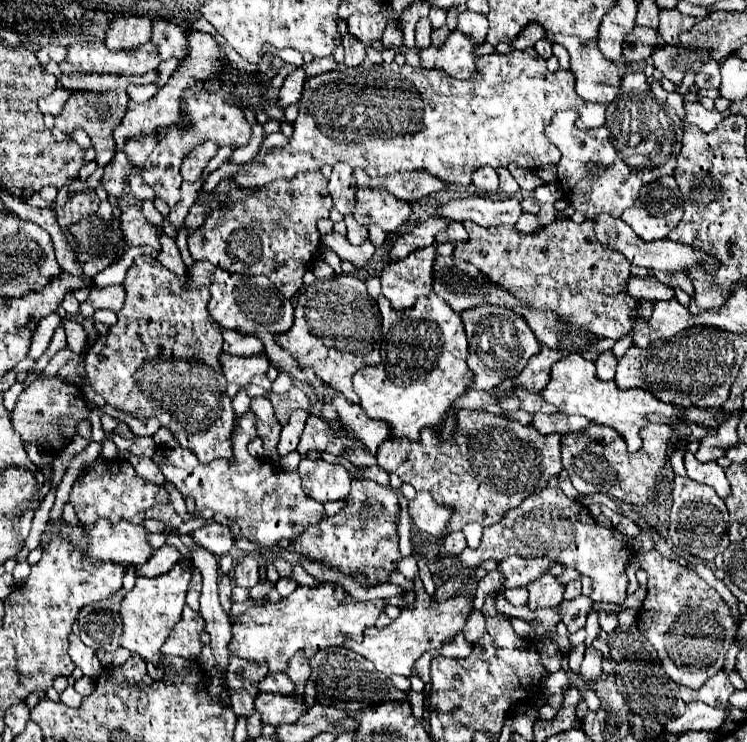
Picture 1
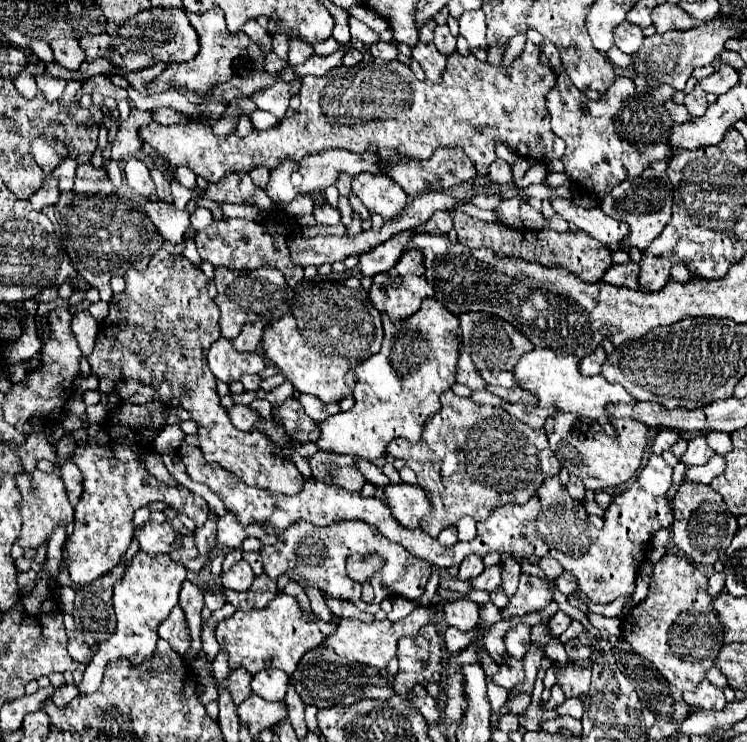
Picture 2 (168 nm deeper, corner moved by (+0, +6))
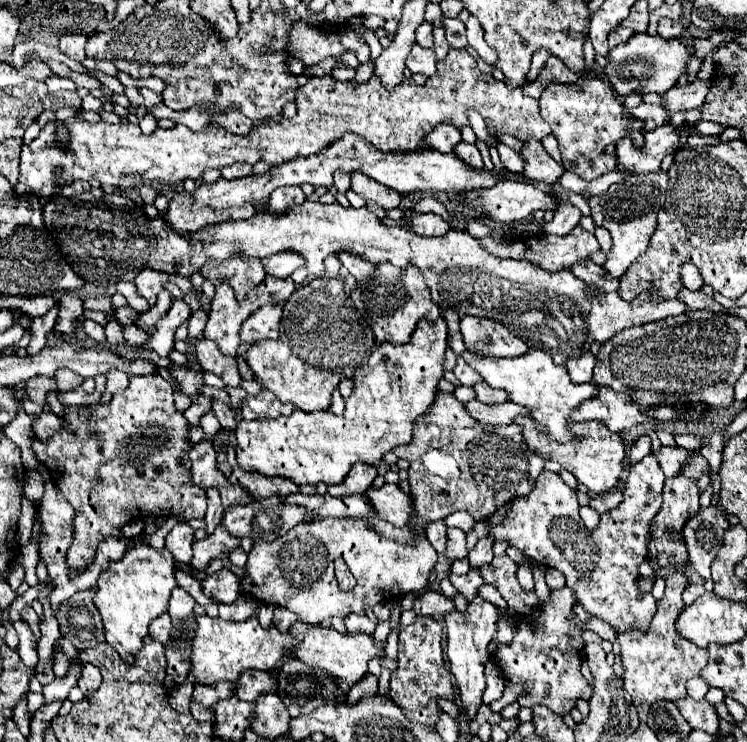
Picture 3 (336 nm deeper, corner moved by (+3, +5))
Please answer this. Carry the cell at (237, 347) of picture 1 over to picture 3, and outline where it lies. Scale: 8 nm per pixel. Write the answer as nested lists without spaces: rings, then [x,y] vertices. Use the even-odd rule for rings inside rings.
[[[282,304],[278,306],[264,306],[258,308],[254,314],[250,314],[242,328],[240,328],[240,338],[246,344],[256,344],[258,340],[276,340],[280,320],[282,320]]]

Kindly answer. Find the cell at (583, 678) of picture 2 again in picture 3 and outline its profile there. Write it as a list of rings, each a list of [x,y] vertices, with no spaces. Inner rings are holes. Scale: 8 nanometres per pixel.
[[[566,586],[552,590],[548,604],[542,604],[528,616],[519,617],[512,642],[496,648],[494,662],[502,670],[504,678],[524,684],[524,694],[518,698],[520,706],[532,708],[536,704],[544,704],[556,714],[568,714],[576,706],[578,698],[588,700],[588,696],[592,696],[592,690],[580,672],[582,652],[586,646],[582,632],[593,631],[610,643],[616,641],[616,632],[610,624],[596,617],[587,622],[578,620],[578,616],[572,612],[576,602],[572,588]]]

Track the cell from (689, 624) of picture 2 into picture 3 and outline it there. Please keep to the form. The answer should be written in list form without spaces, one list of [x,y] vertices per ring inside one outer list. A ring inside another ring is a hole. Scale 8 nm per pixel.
[[[672,570],[666,578],[666,594],[658,600],[658,610],[652,618],[648,632],[624,632],[618,636],[622,646],[622,662],[624,662],[624,688],[632,696],[632,704],[640,710],[650,706],[658,700],[676,702],[686,698],[686,680],[700,674],[704,664],[708,662],[708,652],[704,648],[696,648],[690,640],[684,640],[676,628],[676,616],[682,612],[682,592],[688,586],[688,580],[682,572]]]

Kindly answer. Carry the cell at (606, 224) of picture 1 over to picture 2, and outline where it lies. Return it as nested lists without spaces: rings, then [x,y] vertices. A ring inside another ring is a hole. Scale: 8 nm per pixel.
[[[553,199],[551,201],[555,211],[567,219],[569,223],[575,223],[581,231],[587,231],[593,239],[597,239],[603,245],[621,243],[629,235],[629,227],[623,221],[611,219],[601,207],[579,207],[569,199]]]

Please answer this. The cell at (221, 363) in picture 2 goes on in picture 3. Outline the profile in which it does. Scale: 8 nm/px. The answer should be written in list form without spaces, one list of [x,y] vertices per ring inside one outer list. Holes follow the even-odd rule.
[[[200,338],[196,342],[196,360],[202,366],[202,370],[216,374],[226,386],[238,386],[242,380],[238,374],[236,356],[222,354],[216,348],[216,344],[208,338]]]

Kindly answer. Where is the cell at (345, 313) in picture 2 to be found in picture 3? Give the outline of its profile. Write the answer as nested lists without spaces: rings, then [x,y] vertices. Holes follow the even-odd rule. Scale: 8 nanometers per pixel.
[[[316,278],[298,286],[284,304],[282,328],[278,340],[252,344],[246,362],[262,388],[270,390],[280,402],[294,404],[304,412],[328,410],[332,404],[332,390],[336,390],[338,382],[342,378],[352,378],[354,370],[364,366],[374,350],[374,334],[344,292],[342,278]]]

